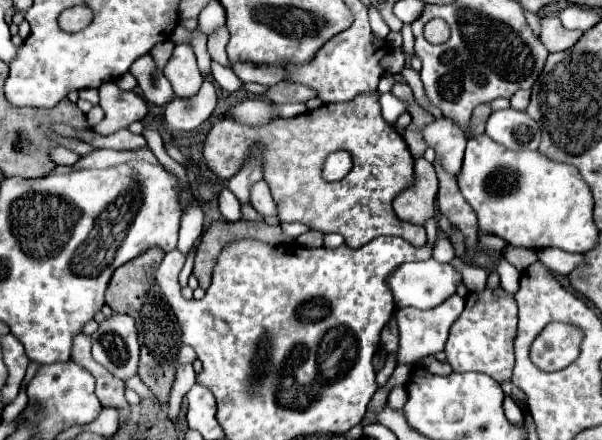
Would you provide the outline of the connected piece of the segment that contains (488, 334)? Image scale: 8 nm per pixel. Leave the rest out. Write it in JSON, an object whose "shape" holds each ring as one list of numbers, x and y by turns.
{"shape":[[502,288,482,290,466,296,466,308,452,324,444,348,446,360,454,372,482,372,496,382,510,382,514,370,514,338,518,324,518,306,512,294]]}

